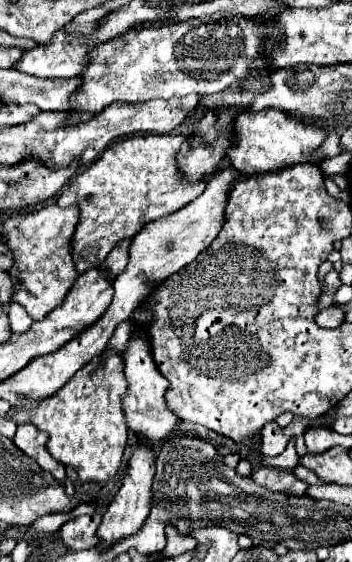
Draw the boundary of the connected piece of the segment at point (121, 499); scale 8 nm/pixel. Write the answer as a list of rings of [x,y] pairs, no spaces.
[[[138,438],[132,456],[128,460],[128,472],[122,480],[122,488],[118,490],[118,494],[114,496],[114,500],[110,502],[106,514],[102,516],[102,524],[98,526],[98,536],[102,538],[100,546],[110,546],[134,532],[140,530],[142,522],[146,520],[146,516],[150,514],[150,506],[152,506],[152,478],[154,478],[154,470],[156,470],[156,452],[152,446],[144,444],[146,440]]]

